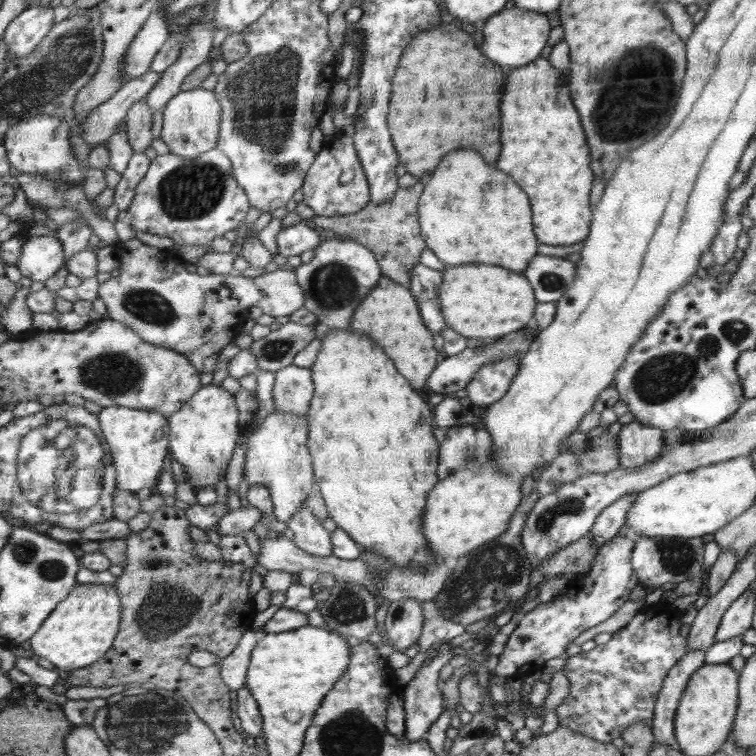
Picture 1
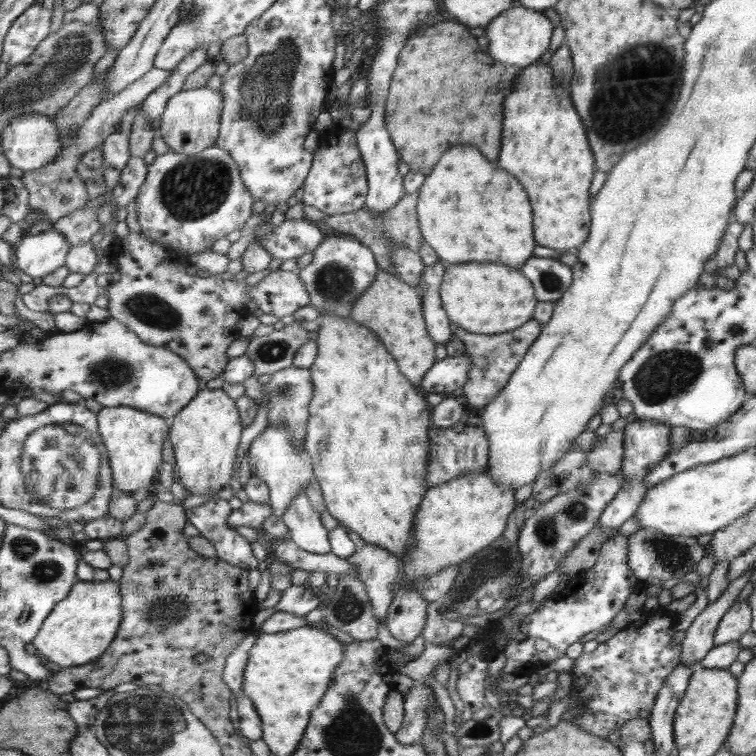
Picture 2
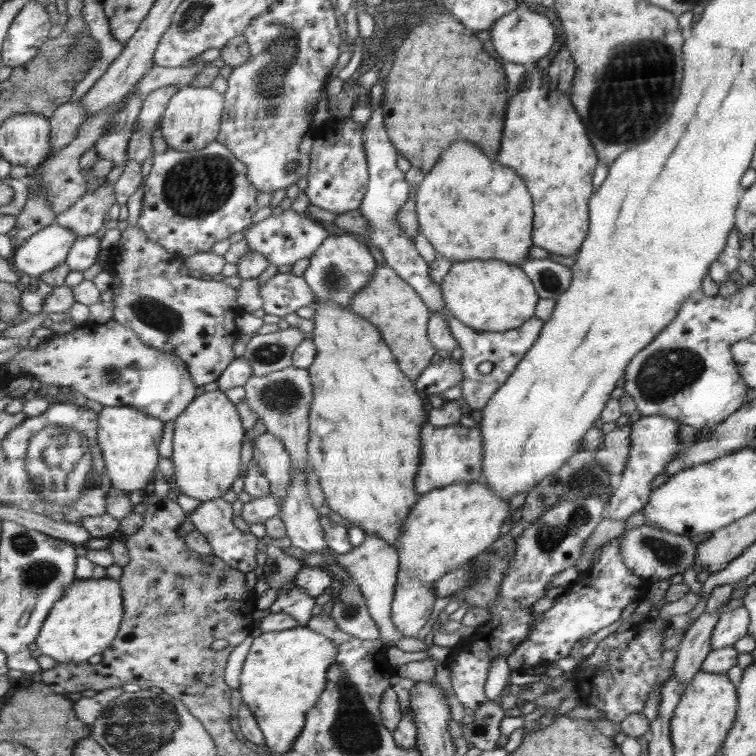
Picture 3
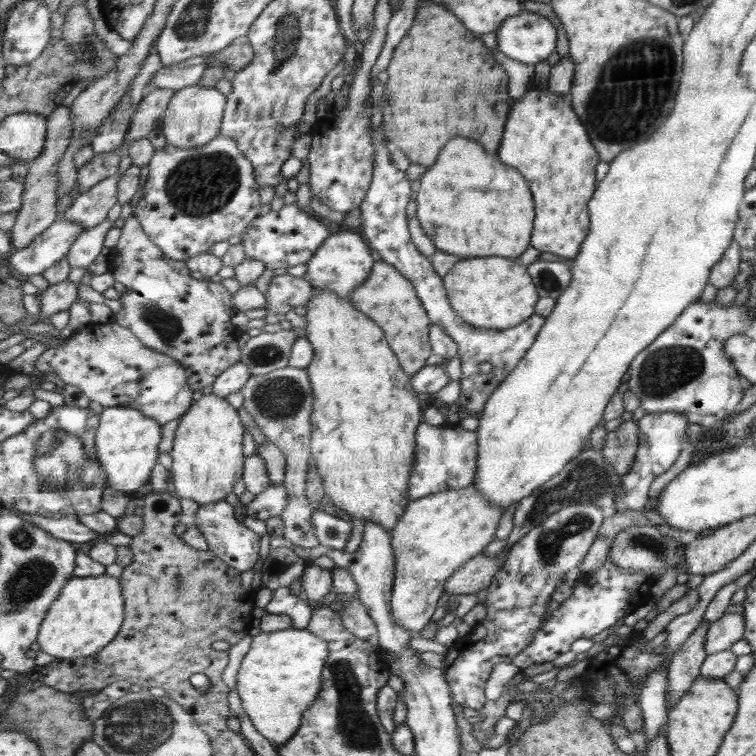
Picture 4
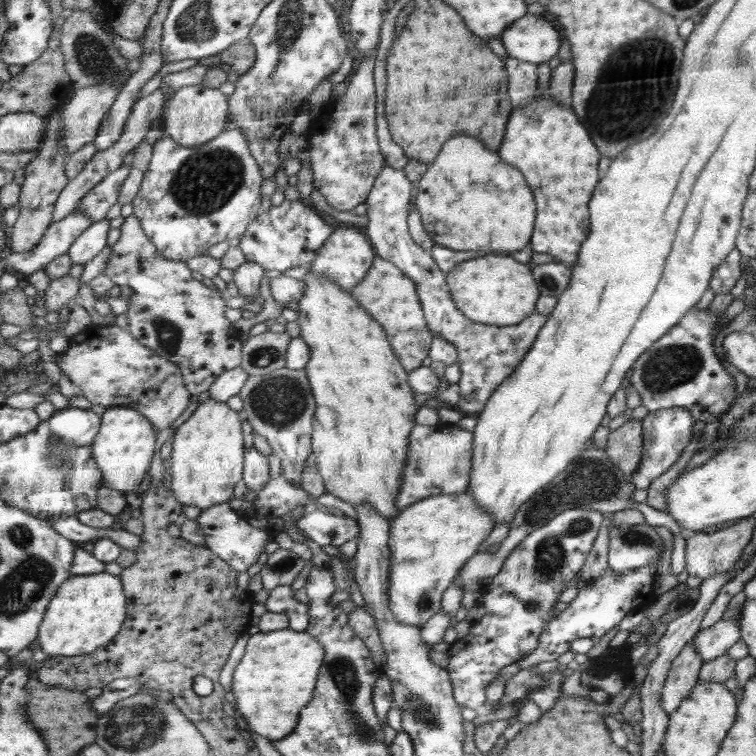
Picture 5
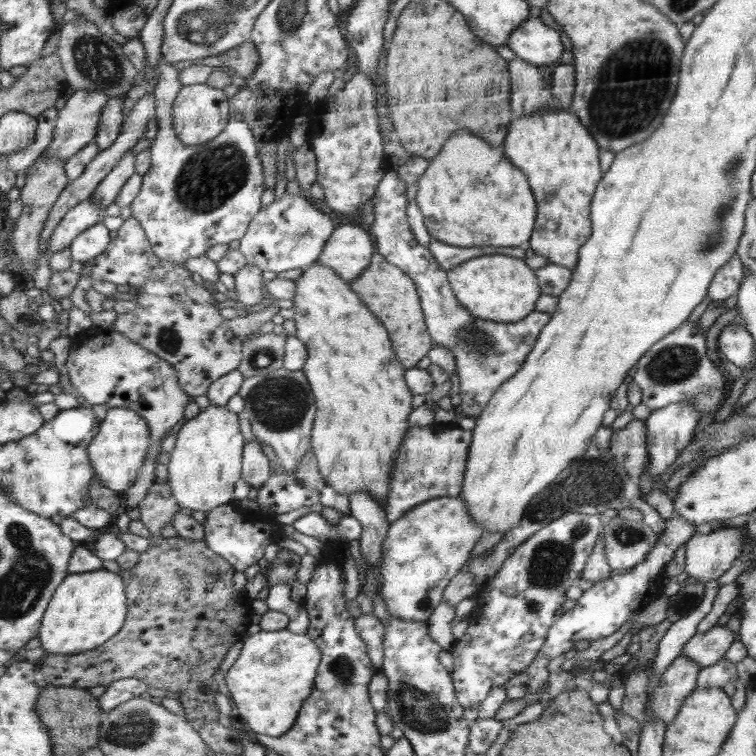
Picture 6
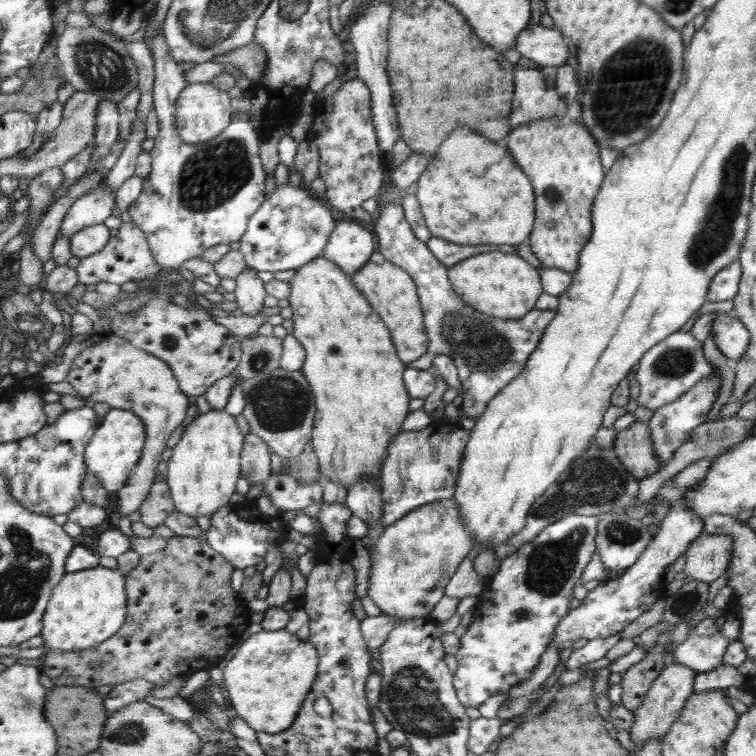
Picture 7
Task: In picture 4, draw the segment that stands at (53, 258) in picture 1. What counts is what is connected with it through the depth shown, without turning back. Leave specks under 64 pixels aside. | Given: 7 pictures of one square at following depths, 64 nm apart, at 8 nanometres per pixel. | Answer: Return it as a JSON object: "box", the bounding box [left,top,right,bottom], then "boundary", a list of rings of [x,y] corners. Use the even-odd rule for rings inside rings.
{"box":[7,218,87,278],"boundary":[[[59,218],[32,245],[22,251],[14,251],[7,263],[12,271],[29,278],[36,274],[44,274],[46,270],[69,257],[74,244],[86,231],[87,227],[81,222],[69,222]]]}

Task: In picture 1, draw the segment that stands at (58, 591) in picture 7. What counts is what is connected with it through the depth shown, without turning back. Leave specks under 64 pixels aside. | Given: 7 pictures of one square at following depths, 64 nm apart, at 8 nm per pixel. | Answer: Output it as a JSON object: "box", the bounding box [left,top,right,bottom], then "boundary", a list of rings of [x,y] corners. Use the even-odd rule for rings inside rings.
{"box":[31,583,124,671],"boundary":[[[79,583],[50,615],[31,641],[35,656],[48,665],[67,671],[86,668],[102,660],[121,632],[124,606],[118,585]]]}

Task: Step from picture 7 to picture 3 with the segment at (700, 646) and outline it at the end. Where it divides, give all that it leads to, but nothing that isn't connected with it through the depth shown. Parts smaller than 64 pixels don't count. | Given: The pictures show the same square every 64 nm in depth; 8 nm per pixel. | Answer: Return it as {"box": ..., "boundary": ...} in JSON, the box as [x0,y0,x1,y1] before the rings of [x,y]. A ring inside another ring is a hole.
{"box":[710,606,750,650],"boundary":[[[742,606],[734,610],[724,610],[721,620],[713,630],[713,640],[710,641],[713,650],[724,646],[736,645],[749,632],[750,614]]]}

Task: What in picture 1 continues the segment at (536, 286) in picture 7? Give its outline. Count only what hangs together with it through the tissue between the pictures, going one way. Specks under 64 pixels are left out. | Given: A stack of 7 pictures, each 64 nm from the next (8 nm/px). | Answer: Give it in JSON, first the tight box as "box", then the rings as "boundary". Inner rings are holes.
{"box":[438,264,536,339],"boundary":[[[489,264],[447,266],[438,301],[445,323],[466,338],[496,339],[522,330],[533,321],[536,292],[524,275]]]}

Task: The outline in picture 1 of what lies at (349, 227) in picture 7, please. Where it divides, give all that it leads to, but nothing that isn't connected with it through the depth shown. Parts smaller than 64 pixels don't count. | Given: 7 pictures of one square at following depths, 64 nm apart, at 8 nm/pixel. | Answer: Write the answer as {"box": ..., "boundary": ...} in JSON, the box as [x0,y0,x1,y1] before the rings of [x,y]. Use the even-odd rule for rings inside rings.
{"box":[297,237,382,330],"boundary":[[[333,237],[322,242],[314,250],[314,258],[298,266],[297,282],[305,291],[305,307],[316,315],[319,324],[326,324],[329,330],[346,330],[352,324],[358,305],[380,281],[382,271],[376,255],[362,243],[353,239]]]}

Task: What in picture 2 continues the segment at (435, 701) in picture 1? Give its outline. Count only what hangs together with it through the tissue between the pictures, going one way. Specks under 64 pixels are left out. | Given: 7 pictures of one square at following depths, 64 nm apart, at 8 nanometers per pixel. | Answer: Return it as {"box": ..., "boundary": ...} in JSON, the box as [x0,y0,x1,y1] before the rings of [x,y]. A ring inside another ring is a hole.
{"box":[395,683,434,745],"boundary":[[[416,683],[403,702],[403,722],[395,738],[405,745],[420,744],[425,726],[425,710],[433,706],[434,692],[427,685]]]}

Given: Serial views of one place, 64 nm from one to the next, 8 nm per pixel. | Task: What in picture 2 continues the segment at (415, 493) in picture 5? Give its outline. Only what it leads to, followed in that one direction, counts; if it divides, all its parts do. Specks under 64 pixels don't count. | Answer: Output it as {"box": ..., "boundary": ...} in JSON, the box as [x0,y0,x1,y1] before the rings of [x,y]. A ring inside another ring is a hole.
{"box":[425,419,488,488],"boundary":[[[464,419],[448,428],[434,427],[429,434],[433,442],[428,477],[425,486],[433,488],[460,476],[469,474],[480,475],[486,471],[488,463],[488,440],[483,428],[468,426]]]}

